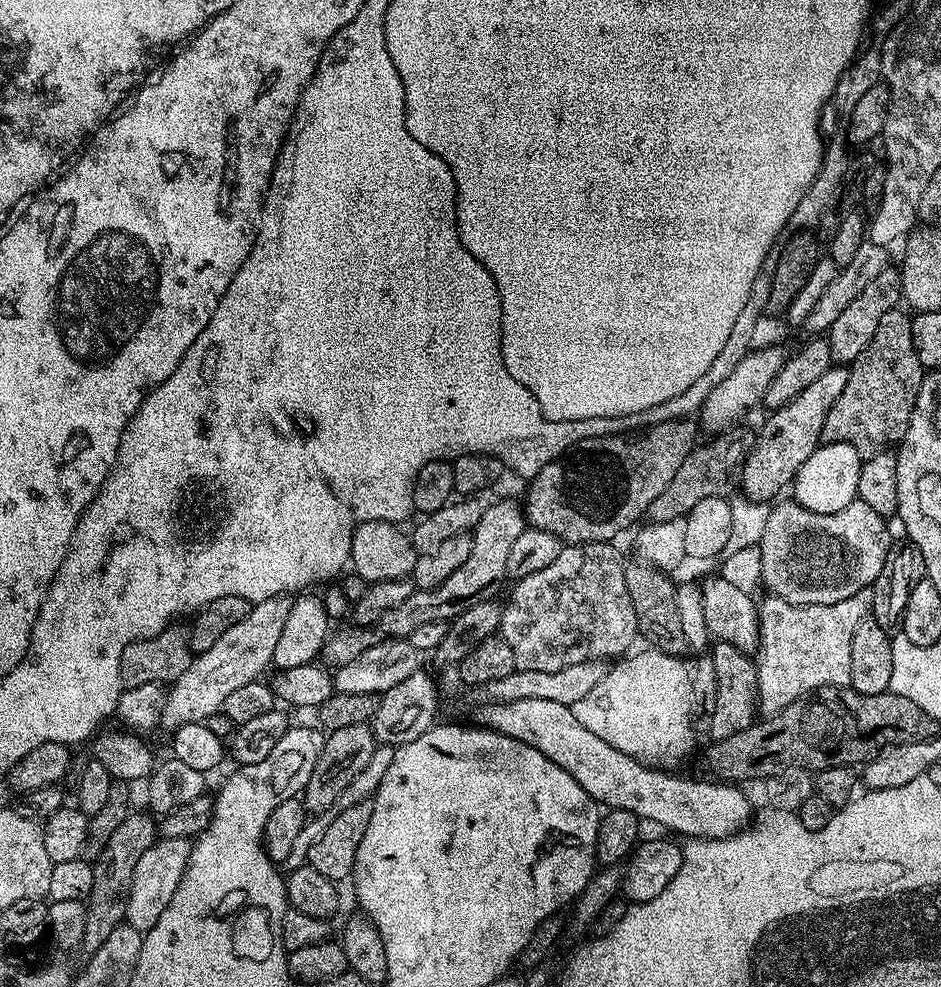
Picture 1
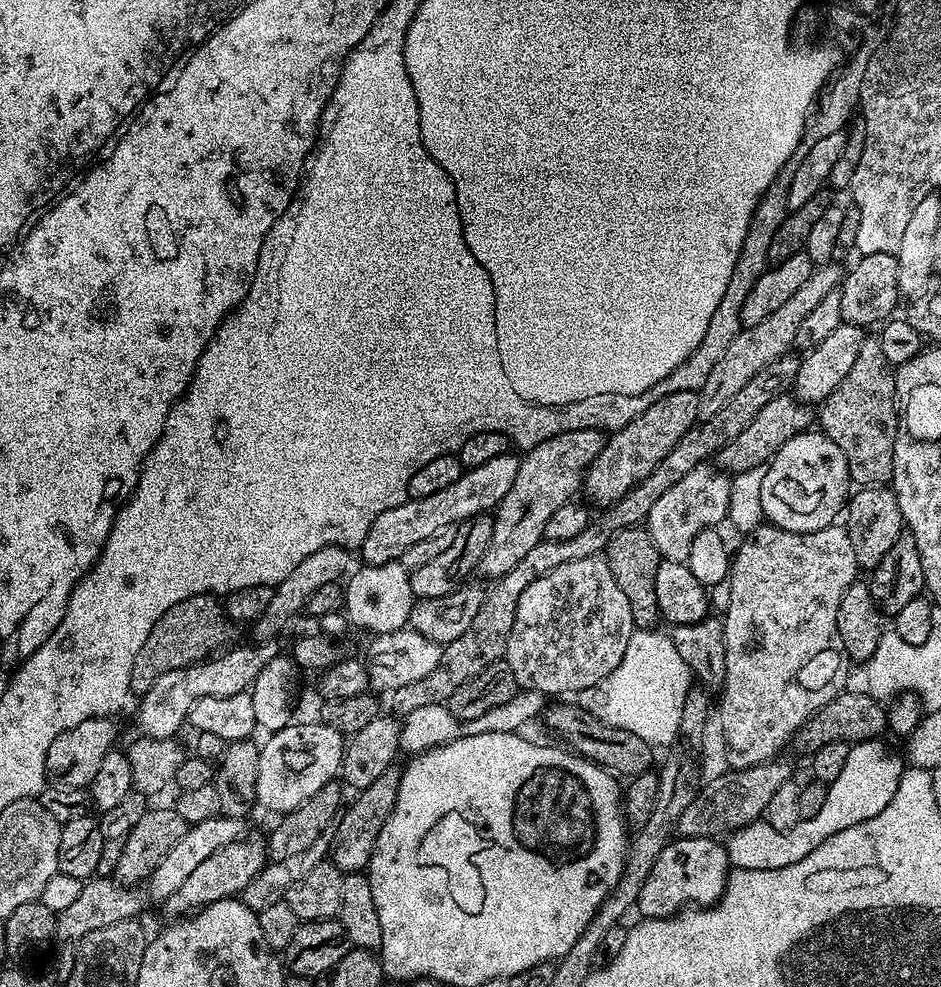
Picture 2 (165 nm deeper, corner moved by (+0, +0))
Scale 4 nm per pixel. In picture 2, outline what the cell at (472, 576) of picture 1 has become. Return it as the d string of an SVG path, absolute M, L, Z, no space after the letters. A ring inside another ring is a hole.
M583 428L560 432L523 453L524 461L517 466L516 476L511 477L510 491L494 509L494 535L490 538L486 554L482 554L479 575L489 576L492 582L499 580L501 576L510 574L510 570L514 570L514 566L518 566L518 562L522 562L526 554L540 544L544 539L546 522L550 522L550 514L554 514L558 506L569 503L575 492L577 495L581 491L582 477L592 459L602 450L605 439L605 433L599 429Z

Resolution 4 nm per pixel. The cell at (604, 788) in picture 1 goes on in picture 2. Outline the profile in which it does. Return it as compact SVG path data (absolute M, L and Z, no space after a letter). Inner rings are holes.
M880 738L862 740L849 747L846 766L842 766L842 774L838 774L838 778L828 785L826 803L818 814L814 814L814 818L800 819L788 833L774 830L774 826L764 818L732 832L726 840L729 865L746 870L778 870L806 858L834 834L882 814L882 810L890 804L890 798L894 798L898 782L906 771L901 753L899 756L891 752L884 742Z

